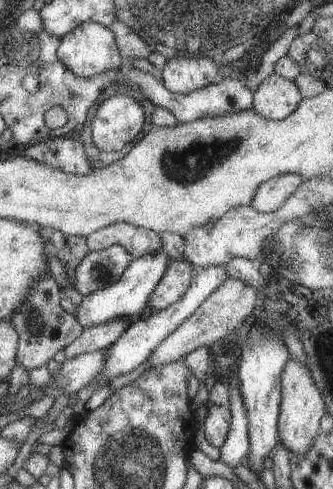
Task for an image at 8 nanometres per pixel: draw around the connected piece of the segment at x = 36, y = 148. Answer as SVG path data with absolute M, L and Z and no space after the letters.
M65 136L33 143L24 148L23 157L68 174L90 175L94 170L89 164L83 144Z

